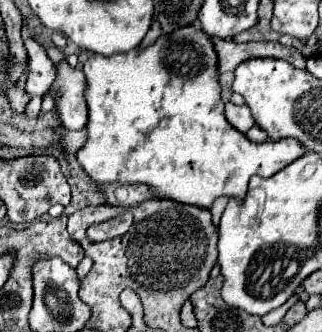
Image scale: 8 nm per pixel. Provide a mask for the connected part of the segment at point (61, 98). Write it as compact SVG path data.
M67 61L57 65L57 79L53 83L53 87L49 89L49 93L55 99L55 109L61 117L61 125L65 125L65 129L85 129L87 125L87 117L89 117L89 109L87 109L87 101L85 101L85 73L81 69L71 67Z

